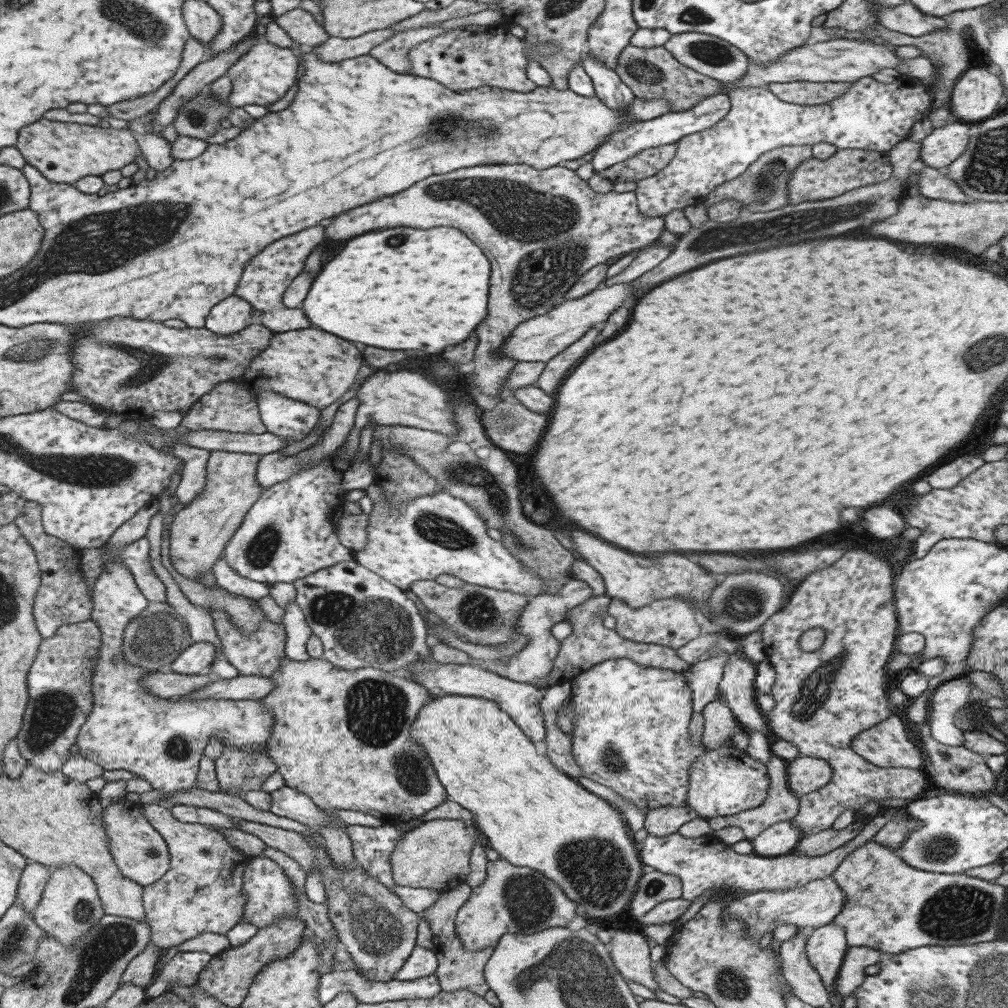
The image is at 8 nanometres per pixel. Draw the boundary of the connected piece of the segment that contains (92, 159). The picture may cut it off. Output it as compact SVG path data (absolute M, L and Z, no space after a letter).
M41 118L20 128L15 148L23 160L36 168L50 183L73 184L83 176L100 176L107 170L119 170L141 155L129 128L101 128L78 122L57 122Z

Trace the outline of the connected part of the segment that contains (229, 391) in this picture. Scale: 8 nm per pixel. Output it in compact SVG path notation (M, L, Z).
M232 381L217 383L213 388L209 389L209 392L202 394L183 415L180 425L189 428L191 431L210 430L253 434L264 433L266 431L263 422L259 418L253 394L245 386Z

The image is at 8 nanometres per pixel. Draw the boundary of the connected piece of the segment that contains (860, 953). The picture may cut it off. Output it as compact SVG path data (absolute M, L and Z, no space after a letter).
M848 946L834 983L838 1001L842 1001L860 986L866 966L879 963L887 956L887 953L867 946Z

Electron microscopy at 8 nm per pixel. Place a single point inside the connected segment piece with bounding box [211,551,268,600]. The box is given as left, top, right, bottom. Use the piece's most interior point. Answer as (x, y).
(228, 580)

